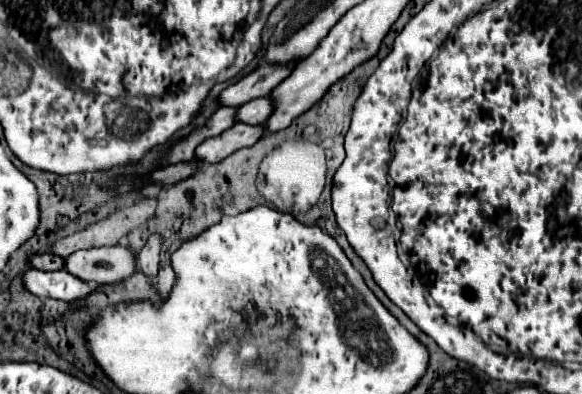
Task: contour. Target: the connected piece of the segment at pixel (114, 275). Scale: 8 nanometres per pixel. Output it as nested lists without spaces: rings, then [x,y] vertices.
[[[113,245],[113,247],[99,247],[99,249],[87,249],[87,251],[75,251],[69,257],[65,257],[65,271],[71,275],[77,275],[83,281],[93,281],[99,285],[115,283],[119,279],[129,277],[135,271],[135,257],[129,247],[125,245]]]

